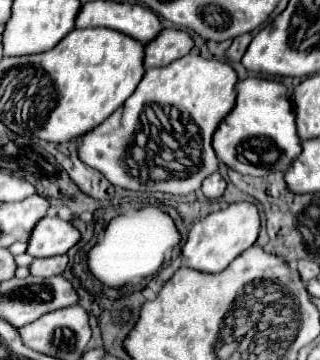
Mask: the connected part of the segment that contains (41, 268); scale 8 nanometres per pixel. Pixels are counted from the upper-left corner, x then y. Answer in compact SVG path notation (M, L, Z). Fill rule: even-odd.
M51 256L51 258L35 258L33 264L29 266L33 276L41 276L41 278L49 278L49 276L57 276L63 274L67 268L67 256Z

